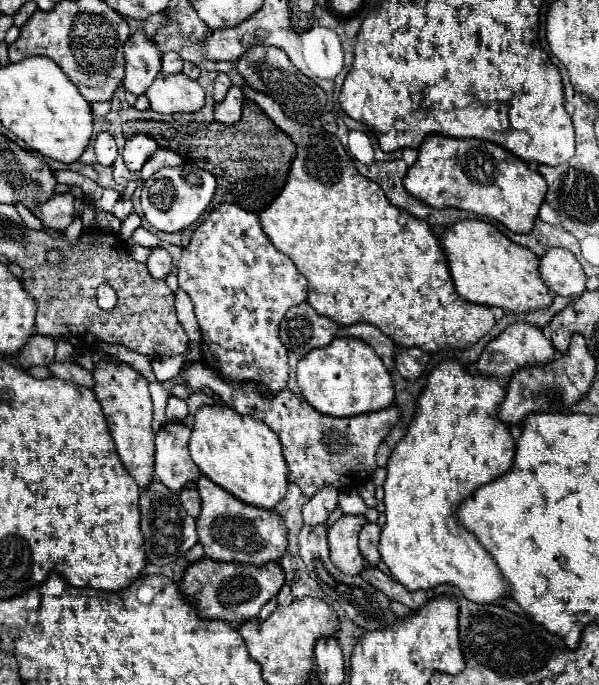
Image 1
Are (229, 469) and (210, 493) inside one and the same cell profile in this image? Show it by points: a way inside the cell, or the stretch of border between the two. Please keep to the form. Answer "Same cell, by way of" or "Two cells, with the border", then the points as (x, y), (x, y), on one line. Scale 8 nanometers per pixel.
Two cells, with the border (202, 474), (211, 479), (213, 483), (223, 487), (224, 490), (229, 491), (237, 499), (241, 499), (241, 501), (254, 506), (254, 508), (273, 510)

